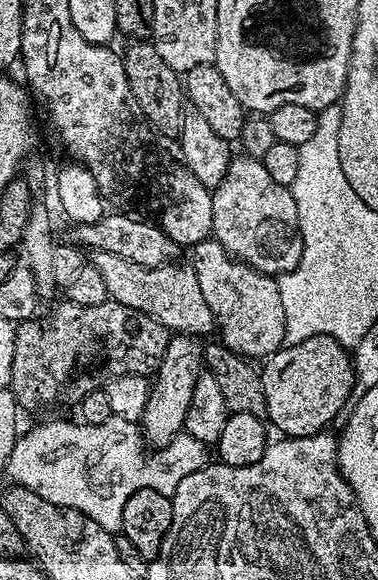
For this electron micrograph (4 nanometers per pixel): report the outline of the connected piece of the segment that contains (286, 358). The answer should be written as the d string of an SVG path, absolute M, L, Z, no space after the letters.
M326 336L280 348L262 361L259 377L265 390L266 419L284 437L312 436L324 431L327 423L348 407L351 392L356 391L352 353Z

